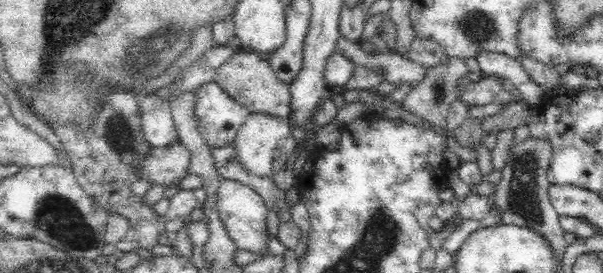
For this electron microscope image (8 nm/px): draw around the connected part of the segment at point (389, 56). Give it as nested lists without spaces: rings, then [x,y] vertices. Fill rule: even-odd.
[[[341,37],[338,38],[337,45],[351,57],[354,65],[362,65],[367,69],[380,67],[385,72],[387,83],[403,84],[409,81],[415,85],[425,75],[425,68],[422,65],[399,55],[396,51],[388,50],[378,55],[361,53],[357,42],[349,42]]]

